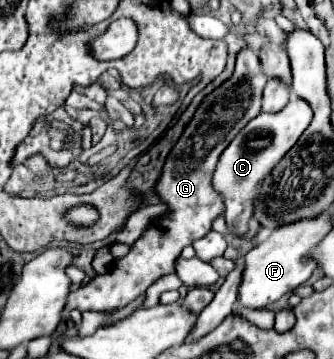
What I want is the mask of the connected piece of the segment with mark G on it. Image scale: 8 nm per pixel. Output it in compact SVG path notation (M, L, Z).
M243 49L237 55L233 77L205 97L165 161L163 175L157 183L157 193L169 205L169 213L161 221L153 223L131 245L131 251L121 261L113 263L111 273L97 275L81 289L71 291L69 299L65 301L65 313L71 313L73 309L105 311L125 307L137 299L137 295L143 295L145 289L159 277L175 273L175 261L183 247L191 245L195 239L205 237L205 233L211 231L211 223L225 209L221 193L217 193L211 183L213 171L223 149L257 113L261 113L261 93L265 83L267 77L261 71L257 55L251 49Z

